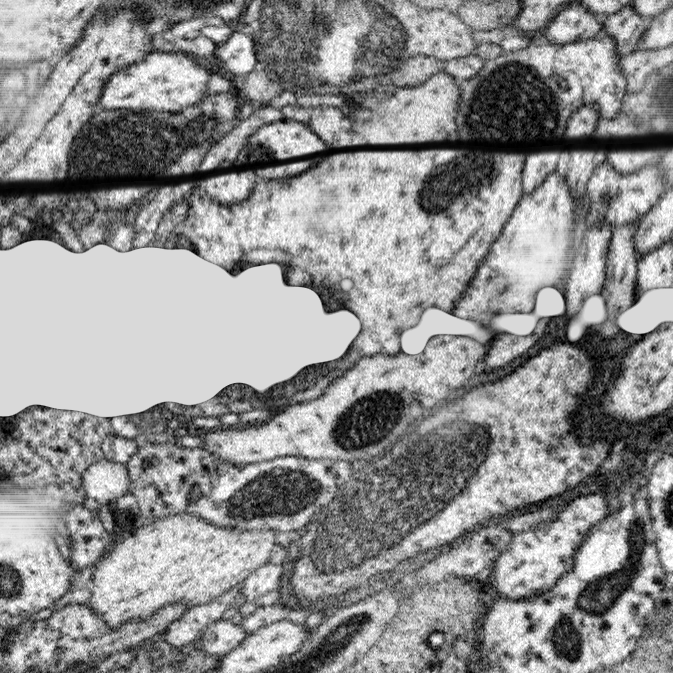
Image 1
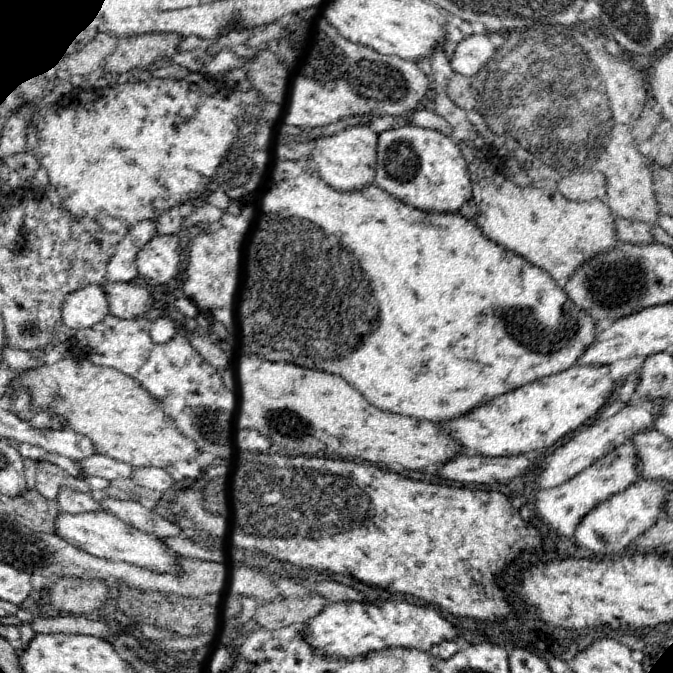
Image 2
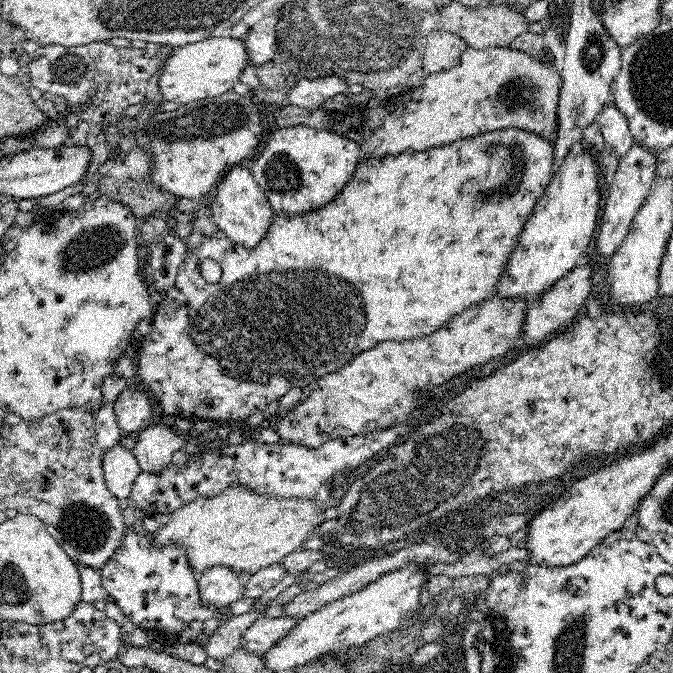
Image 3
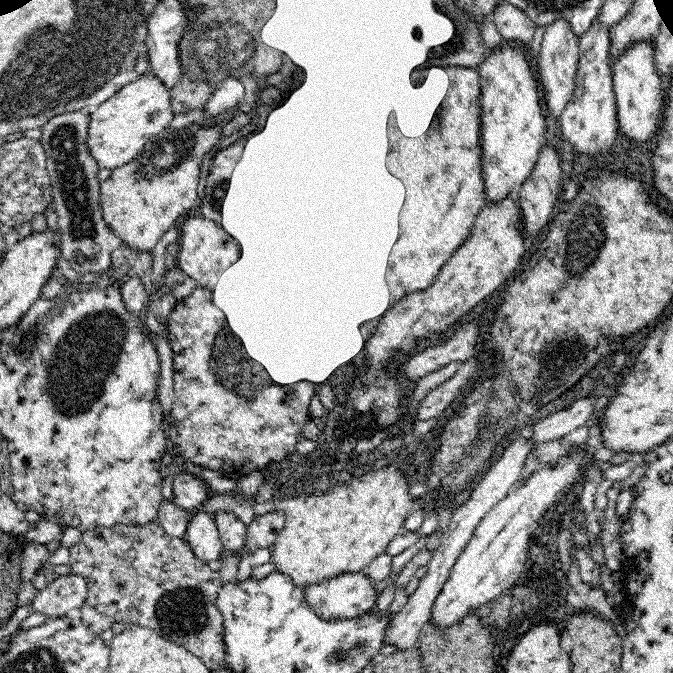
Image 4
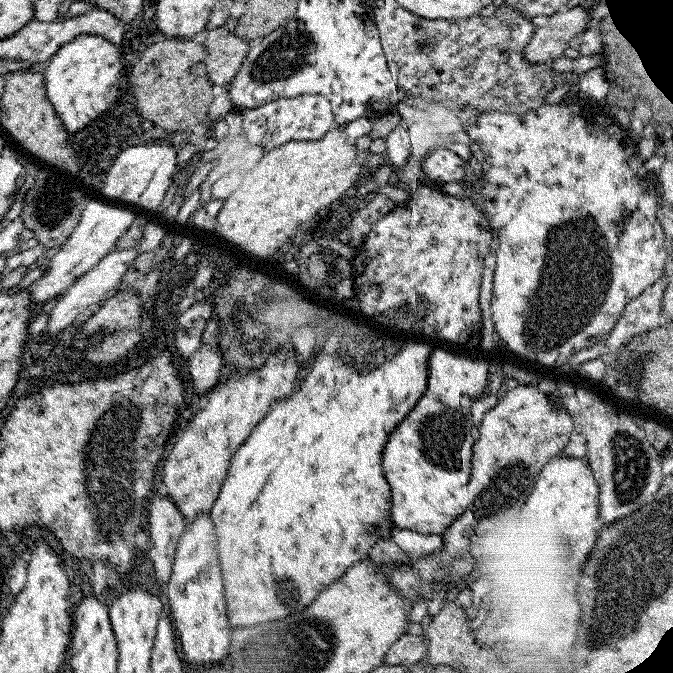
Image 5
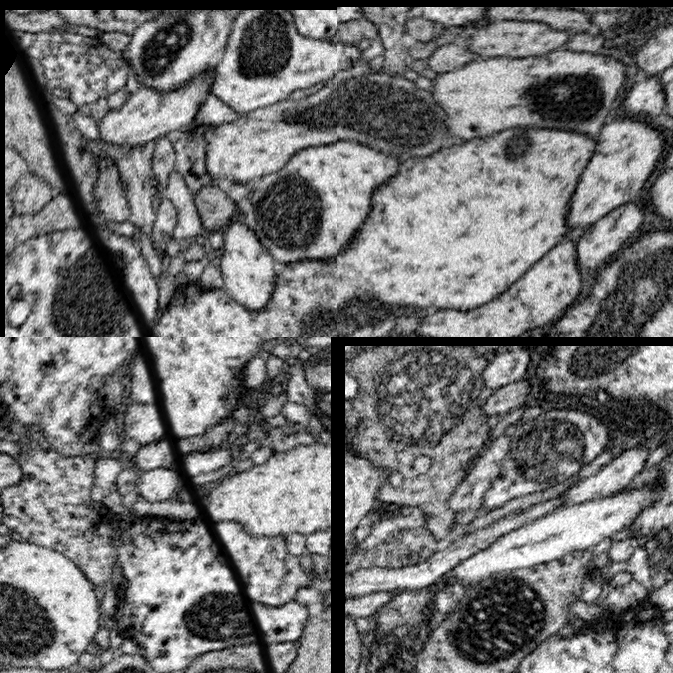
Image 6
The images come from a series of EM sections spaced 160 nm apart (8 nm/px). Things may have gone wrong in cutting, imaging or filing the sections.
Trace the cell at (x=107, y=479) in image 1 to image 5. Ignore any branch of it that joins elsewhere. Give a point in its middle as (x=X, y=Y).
(x=422, y=134)

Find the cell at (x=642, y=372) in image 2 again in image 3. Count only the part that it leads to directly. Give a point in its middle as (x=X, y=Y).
(x=617, y=138)

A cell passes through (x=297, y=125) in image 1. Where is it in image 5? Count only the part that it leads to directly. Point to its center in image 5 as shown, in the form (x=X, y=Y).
(x=428, y=463)

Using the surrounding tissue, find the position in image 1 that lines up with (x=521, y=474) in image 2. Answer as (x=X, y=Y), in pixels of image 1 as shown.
(x=571, y=296)

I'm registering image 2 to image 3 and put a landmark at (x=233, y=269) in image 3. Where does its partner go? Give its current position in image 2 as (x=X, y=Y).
(x=298, y=206)

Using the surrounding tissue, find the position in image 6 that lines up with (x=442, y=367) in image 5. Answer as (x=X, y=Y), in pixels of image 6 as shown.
(x=246, y=266)

